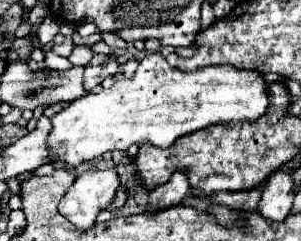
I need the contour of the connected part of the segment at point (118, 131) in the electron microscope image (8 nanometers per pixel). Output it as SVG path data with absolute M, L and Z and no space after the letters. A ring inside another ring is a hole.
M157 52L147 54L135 72L133 78L125 80L119 78L111 88L103 90L101 94L87 94L79 100L73 100L67 108L51 116L53 128L49 132L49 154L53 160L61 160L67 168L77 168L83 162L101 158L105 152L111 150L127 150L131 144L151 142L157 148L169 148L179 136L191 134L195 130L207 128L211 124L225 124L225 122L239 122L239 120L257 120L265 114L269 106L265 82L259 72L251 70L237 70L233 66L207 66L195 72L181 72Z

